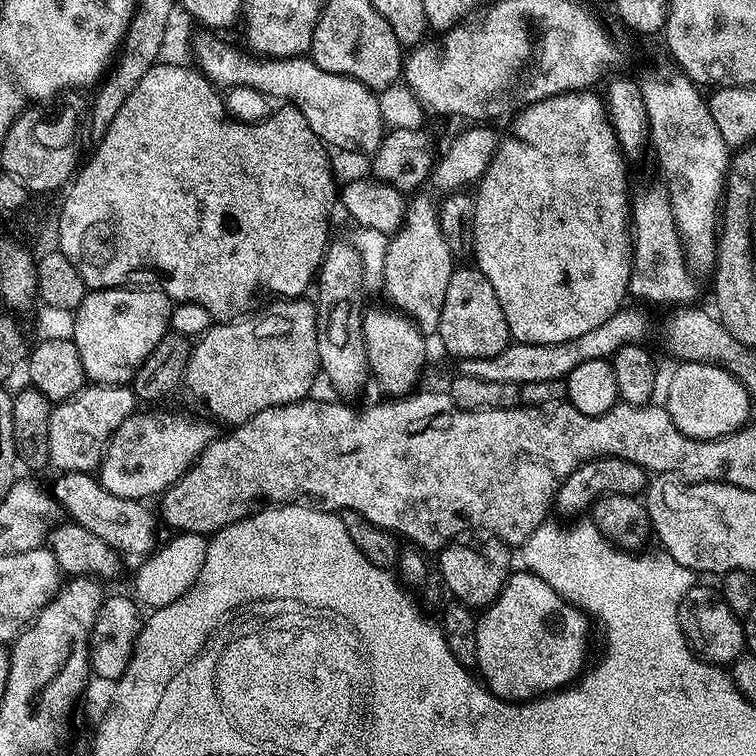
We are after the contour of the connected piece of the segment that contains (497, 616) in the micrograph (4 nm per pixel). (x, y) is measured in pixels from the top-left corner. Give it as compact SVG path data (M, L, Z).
M516 570L509 575L494 603L479 613L476 622L478 654L476 664L483 683L503 700L534 700L546 692L555 692L575 681L585 671L584 655L588 652L589 617L573 604L567 604L542 578L532 572Z

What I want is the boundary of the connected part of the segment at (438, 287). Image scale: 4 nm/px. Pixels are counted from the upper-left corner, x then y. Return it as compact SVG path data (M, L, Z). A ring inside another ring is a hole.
M428 196L407 201L404 222L396 229L384 252L384 288L397 309L409 315L425 330L439 329L442 302L446 302L446 286L454 271L454 257L447 245L442 215Z

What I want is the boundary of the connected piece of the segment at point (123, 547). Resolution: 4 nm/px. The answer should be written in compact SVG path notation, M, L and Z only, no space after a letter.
M68 472L61 473L57 477L52 488L50 487L50 494L63 511L64 509L67 510L67 517L75 524L92 532L94 536L98 536L100 540L104 541L114 551L122 554L124 552L140 558L149 555L155 549L154 520L151 514L144 508L146 506L141 501L118 498L117 495L110 494L109 491L101 486L99 479L91 473Z

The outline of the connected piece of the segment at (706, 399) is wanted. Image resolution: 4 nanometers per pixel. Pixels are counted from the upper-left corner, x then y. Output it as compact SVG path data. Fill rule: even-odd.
M684 362L668 384L666 407L670 418L684 434L699 440L713 440L731 432L739 432L749 423L753 397L749 396L736 376L717 364Z

